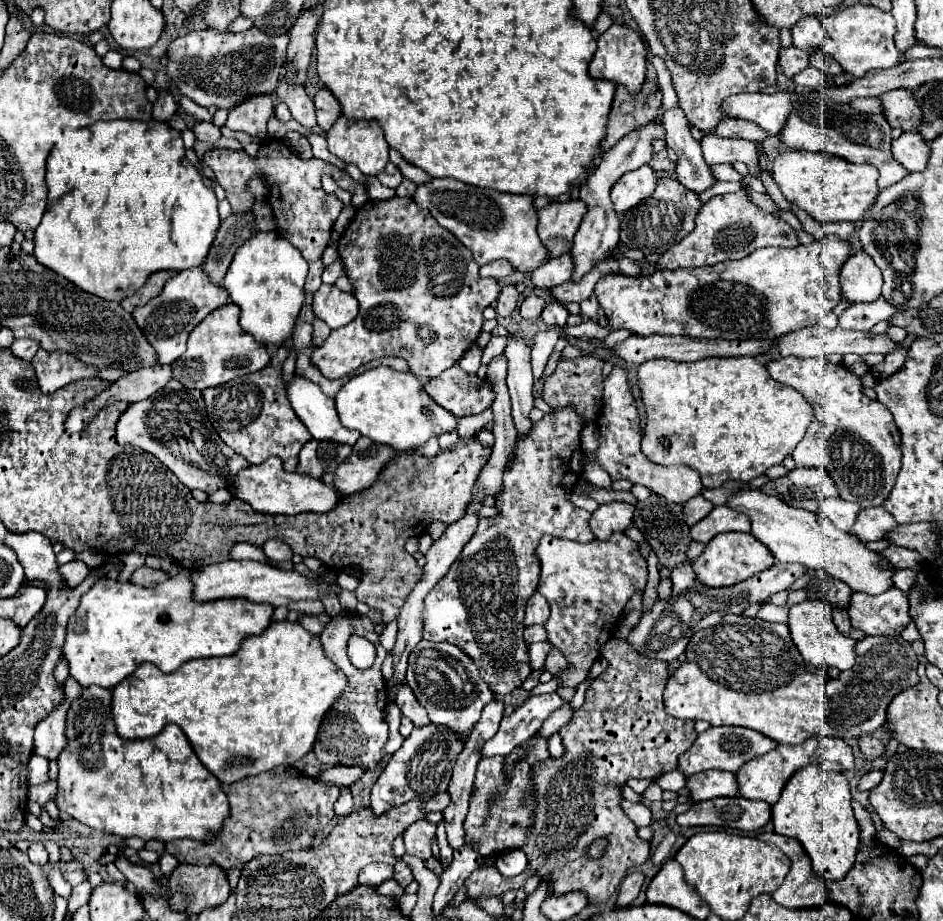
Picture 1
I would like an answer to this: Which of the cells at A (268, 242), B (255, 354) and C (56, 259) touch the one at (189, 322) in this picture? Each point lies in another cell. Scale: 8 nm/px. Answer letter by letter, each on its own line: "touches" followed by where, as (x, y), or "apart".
A: touches (226, 291)
B: touches (195, 327)
C: touches (187, 268)

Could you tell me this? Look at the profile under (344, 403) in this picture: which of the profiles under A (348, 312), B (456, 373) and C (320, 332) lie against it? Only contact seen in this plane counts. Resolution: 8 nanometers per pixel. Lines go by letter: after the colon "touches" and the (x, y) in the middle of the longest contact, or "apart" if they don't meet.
A: apart
B: touches (437, 403)
C: apart

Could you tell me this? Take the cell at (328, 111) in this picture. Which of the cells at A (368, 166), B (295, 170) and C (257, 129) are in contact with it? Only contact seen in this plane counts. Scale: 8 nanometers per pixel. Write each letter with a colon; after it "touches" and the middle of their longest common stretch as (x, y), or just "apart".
A: touches (333, 123)
B: apart
C: apart

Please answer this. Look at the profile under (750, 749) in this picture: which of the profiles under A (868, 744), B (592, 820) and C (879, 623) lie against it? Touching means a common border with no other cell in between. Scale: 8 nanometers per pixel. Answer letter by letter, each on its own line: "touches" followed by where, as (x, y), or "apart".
A: apart
B: touches (685, 750)
C: apart

